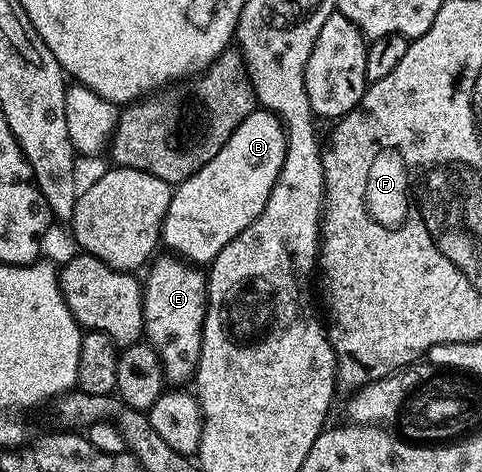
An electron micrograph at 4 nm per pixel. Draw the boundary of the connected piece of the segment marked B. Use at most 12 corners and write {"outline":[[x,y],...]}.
{"outline":[[265,109],[173,188],[161,242],[195,265],[260,217],[285,156]]}

